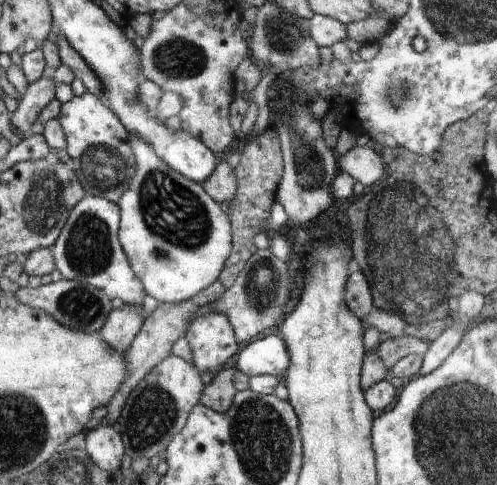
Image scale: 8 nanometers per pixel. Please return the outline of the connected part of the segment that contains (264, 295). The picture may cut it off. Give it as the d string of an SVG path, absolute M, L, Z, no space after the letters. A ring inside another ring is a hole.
M269 248L257 249L238 274L234 285L230 286L225 294L222 294L217 301L211 303L198 315L210 311L224 314L228 318L240 346L244 346L252 336L256 336L268 328L274 328L278 324L280 316L284 316L284 304L288 302L288 296L290 296L288 284L290 284L288 266L276 258Z

